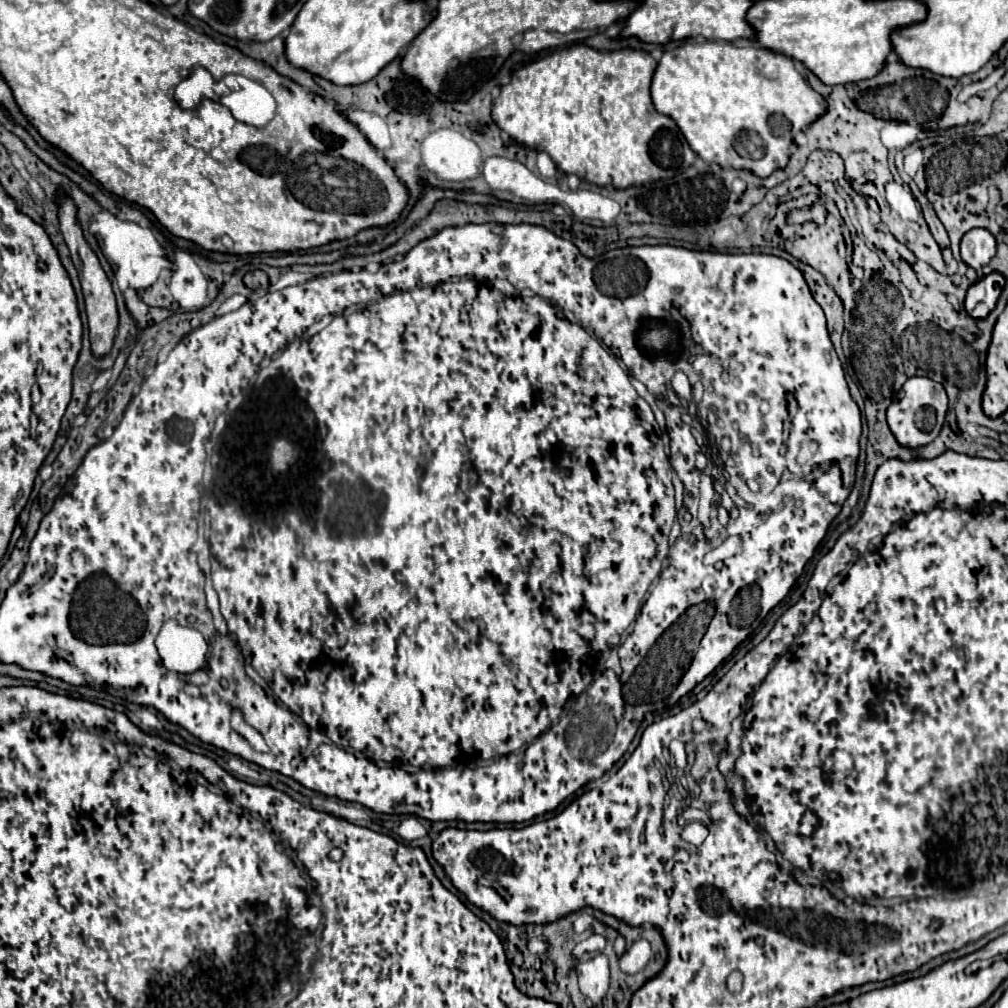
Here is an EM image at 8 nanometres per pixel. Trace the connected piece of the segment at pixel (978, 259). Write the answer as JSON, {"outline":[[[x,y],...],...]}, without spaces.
{"outline":[[[969,229],[961,237],[961,259],[979,271],[995,255],[995,237],[987,229]]]}

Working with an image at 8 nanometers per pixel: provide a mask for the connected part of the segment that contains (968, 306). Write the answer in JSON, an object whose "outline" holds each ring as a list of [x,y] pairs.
{"outline":[[[989,273],[985,277],[981,277],[977,283],[973,283],[967,291],[965,297],[965,311],[975,317],[975,319],[983,319],[987,317],[993,309],[995,303],[1001,295],[1001,287],[1003,287],[1005,279],[999,273]]]}

